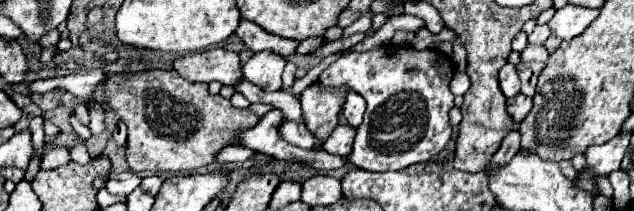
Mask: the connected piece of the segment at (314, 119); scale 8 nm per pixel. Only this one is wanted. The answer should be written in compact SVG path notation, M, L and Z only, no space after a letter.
M311 85L307 87L299 99L303 99L303 121L305 127L319 139L319 147L325 143L329 133L337 127L339 111L345 103L347 91L341 95L333 95L325 91L325 87Z

